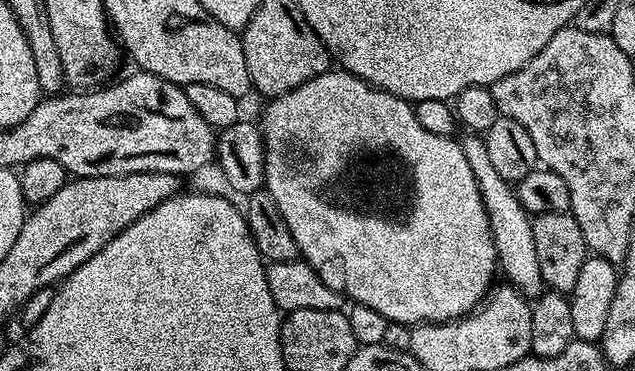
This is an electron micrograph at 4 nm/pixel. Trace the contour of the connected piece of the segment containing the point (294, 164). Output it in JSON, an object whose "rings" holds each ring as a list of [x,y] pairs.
{"rings":[[[343,70],[326,71],[318,78],[310,78],[310,82],[302,82],[302,86],[298,86],[294,90],[284,92],[281,96],[271,97],[265,104],[268,105],[264,108],[264,120],[262,119],[262,131],[264,134],[264,188],[270,194],[270,198],[274,198],[276,209],[282,214],[286,226],[290,226],[290,234],[294,234],[294,242],[298,242],[300,256],[312,265],[312,269],[316,271],[318,278],[322,278],[322,282],[326,282],[326,286],[330,286],[330,290],[343,294],[352,304],[370,306],[370,310],[378,310],[378,314],[385,316],[391,323],[409,326],[441,324],[447,320],[457,320],[459,316],[469,315],[480,307],[482,301],[489,295],[490,289],[493,287],[492,279],[498,276],[498,265],[496,262],[496,251],[494,250],[494,238],[492,237],[490,222],[486,214],[486,206],[482,202],[482,194],[478,190],[478,182],[474,178],[474,170],[470,170],[470,162],[466,162],[466,154],[462,154],[460,149],[461,141],[459,139],[443,136],[442,134],[430,134],[430,130],[423,129],[418,123],[415,107],[409,101],[403,100],[400,96],[395,96],[389,92],[384,92],[381,88],[374,88],[362,78],[358,78],[354,74]]]}

